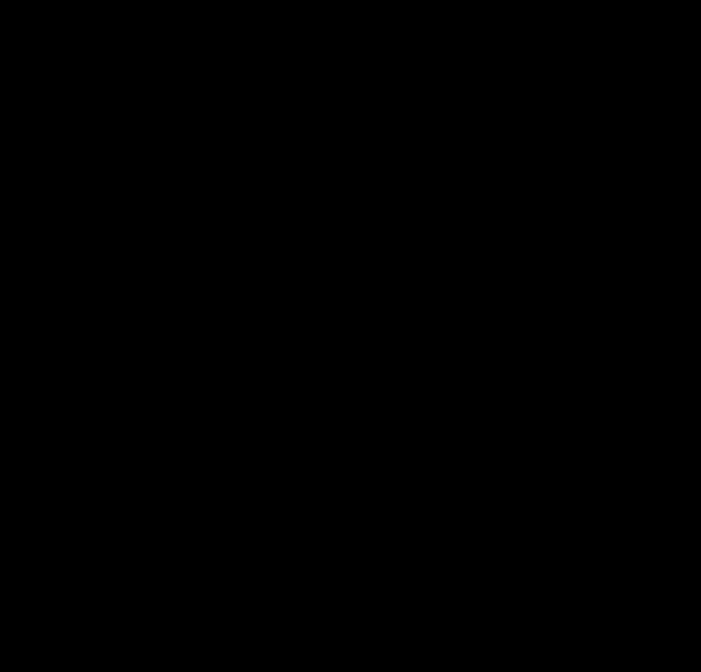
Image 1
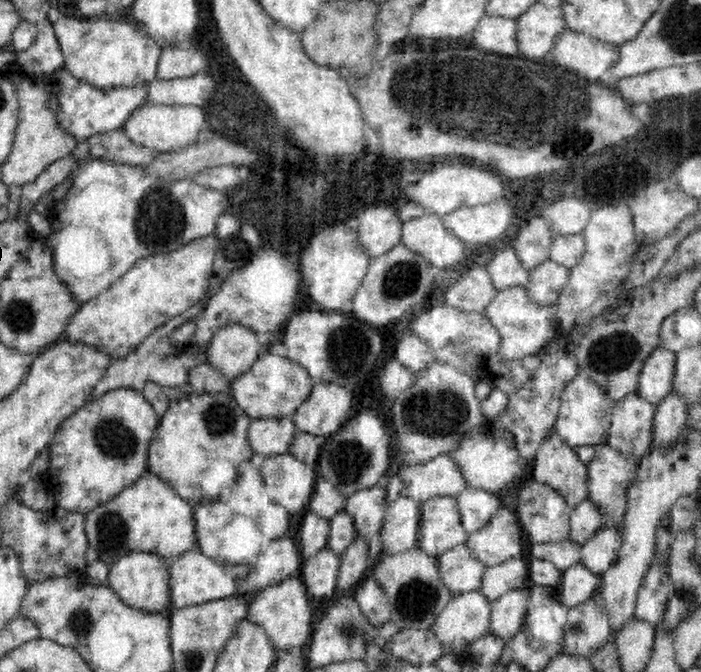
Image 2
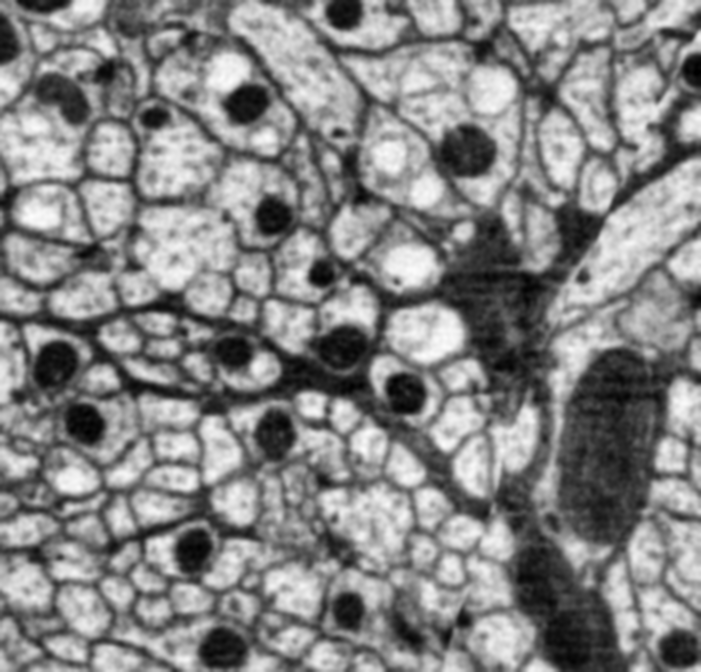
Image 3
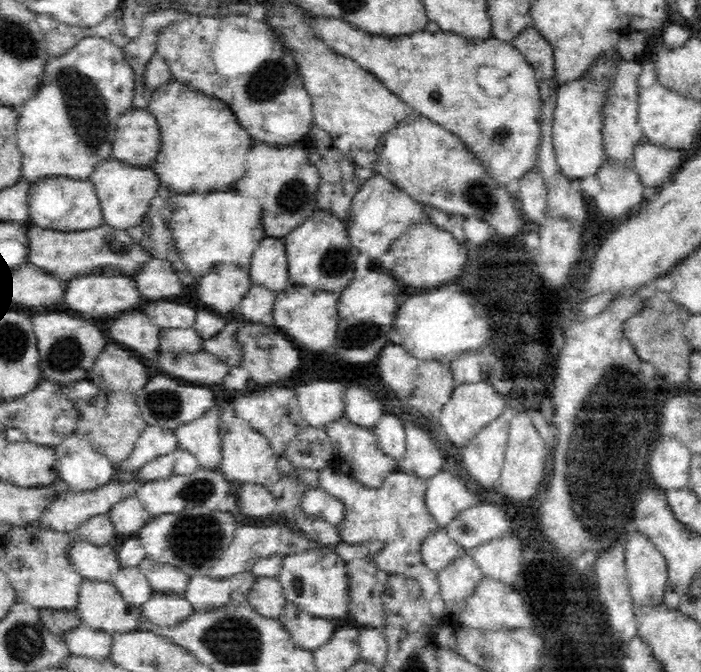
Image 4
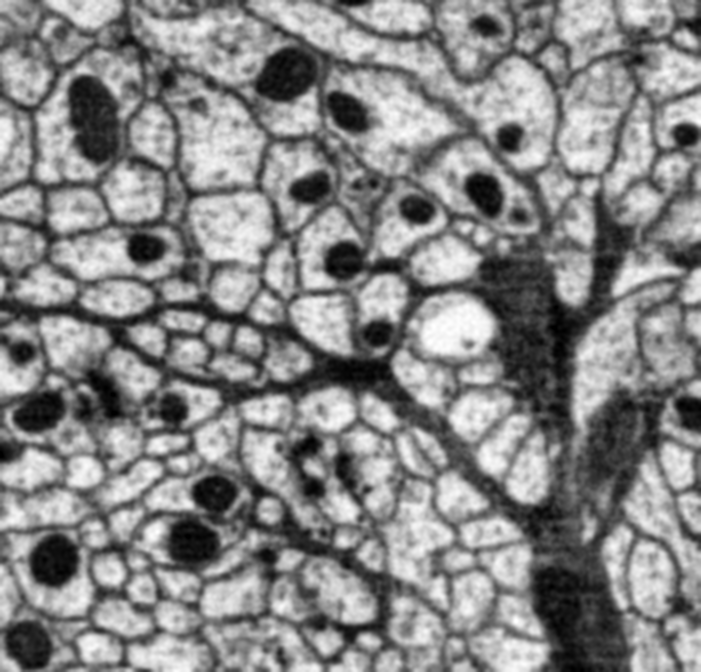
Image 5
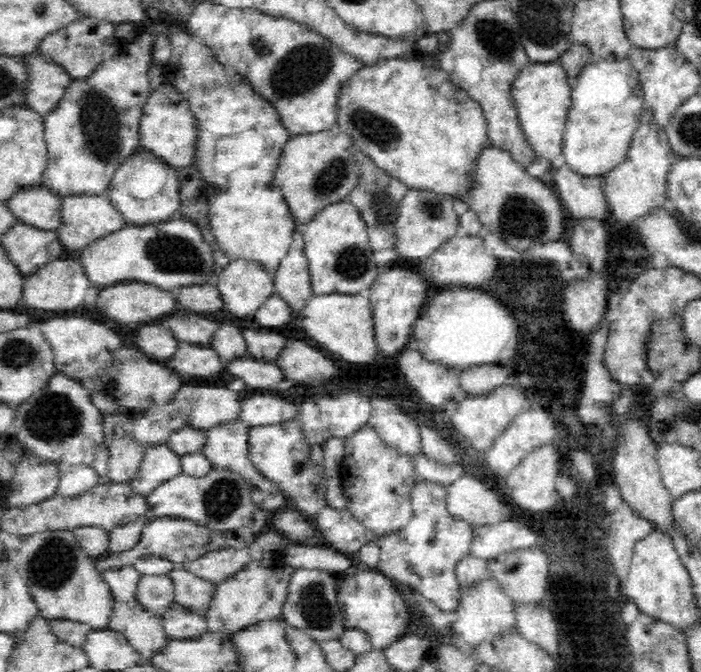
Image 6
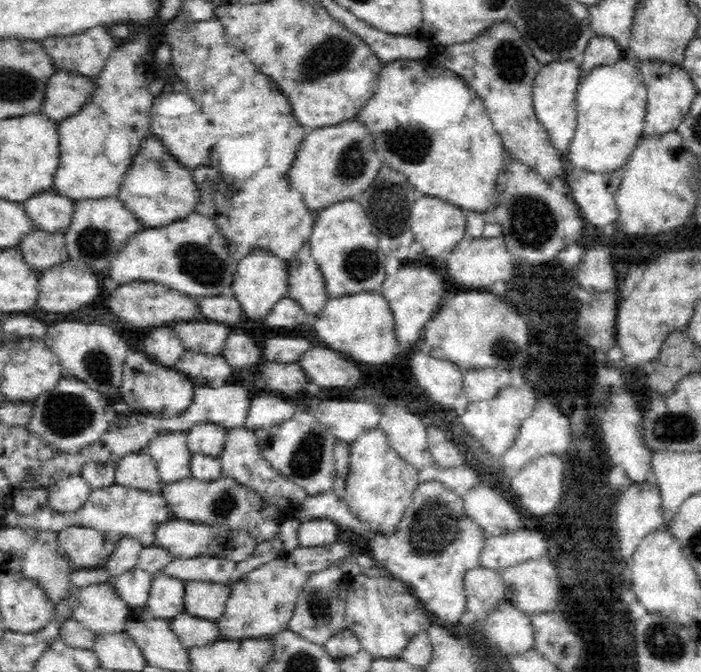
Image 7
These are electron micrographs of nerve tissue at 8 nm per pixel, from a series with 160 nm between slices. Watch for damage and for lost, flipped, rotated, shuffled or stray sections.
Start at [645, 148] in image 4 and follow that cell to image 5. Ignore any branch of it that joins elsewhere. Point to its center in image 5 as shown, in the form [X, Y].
[668, 172]

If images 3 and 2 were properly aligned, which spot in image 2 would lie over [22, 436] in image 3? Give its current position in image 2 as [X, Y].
[424, 663]

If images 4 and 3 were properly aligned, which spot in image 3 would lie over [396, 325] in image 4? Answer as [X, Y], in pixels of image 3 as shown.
[391, 337]

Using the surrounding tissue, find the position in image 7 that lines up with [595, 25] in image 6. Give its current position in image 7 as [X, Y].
[595, 25]

